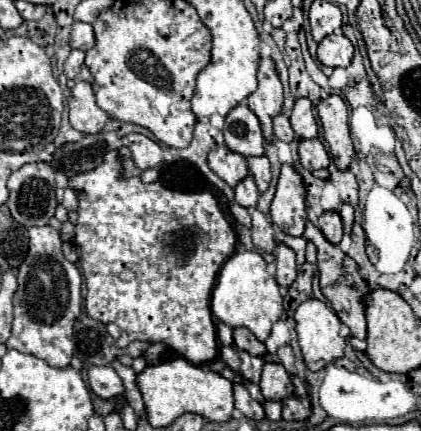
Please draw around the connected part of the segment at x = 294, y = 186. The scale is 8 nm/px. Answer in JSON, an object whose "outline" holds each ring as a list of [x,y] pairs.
{"outline":[[[289,163],[281,165],[277,191],[271,201],[271,219],[285,235],[293,237],[303,235],[307,225],[305,181]]]}

